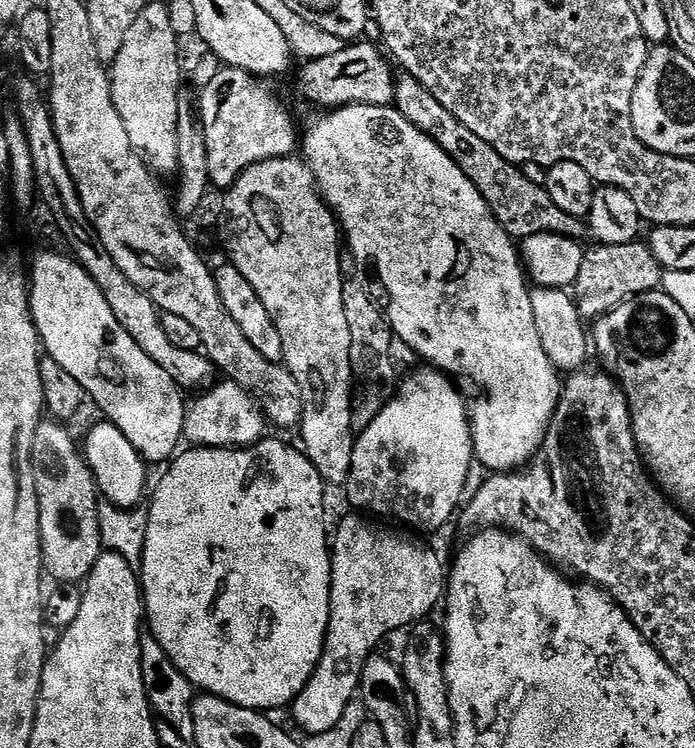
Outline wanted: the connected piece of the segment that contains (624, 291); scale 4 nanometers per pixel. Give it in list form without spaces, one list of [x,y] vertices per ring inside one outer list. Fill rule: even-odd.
[[[635,240],[630,243],[600,244],[595,247],[585,253],[582,268],[574,285],[574,298],[579,306],[580,315],[586,320],[599,319],[625,300],[655,291],[663,285],[664,269],[653,256],[647,243]]]

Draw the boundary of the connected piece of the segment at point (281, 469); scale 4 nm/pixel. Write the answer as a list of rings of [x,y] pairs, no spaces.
[[[265,438],[256,444],[249,444],[246,448],[205,448],[203,446],[193,447],[192,452],[181,451],[179,455],[171,461],[168,473],[160,480],[160,485],[156,488],[156,497],[152,500],[152,508],[148,513],[148,539],[144,547],[142,562],[144,562],[144,572],[142,568],[142,581],[144,591],[144,603],[146,605],[146,620],[151,626],[152,632],[156,635],[156,640],[161,649],[167,652],[173,663],[184,673],[197,689],[213,696],[221,696],[224,700],[229,700],[232,704],[237,704],[240,708],[254,708],[257,710],[269,710],[268,708],[280,708],[291,705],[292,701],[310,682],[310,678],[316,672],[316,667],[320,665],[320,659],[324,653],[324,641],[328,639],[328,623],[332,614],[332,550],[330,547],[330,528],[324,525],[324,488],[326,481],[320,476],[314,462],[307,452],[299,447],[291,448],[284,440],[271,440]]]

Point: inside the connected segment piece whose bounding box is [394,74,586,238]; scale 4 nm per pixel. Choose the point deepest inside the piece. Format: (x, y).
(523, 208)

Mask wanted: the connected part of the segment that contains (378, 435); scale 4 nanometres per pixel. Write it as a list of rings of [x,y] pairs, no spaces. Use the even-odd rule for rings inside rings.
[[[432,366],[422,367],[426,368],[420,368],[410,373],[405,380],[403,377],[399,381],[395,395],[384,405],[370,426],[366,426],[355,437],[352,472],[346,481],[348,496],[360,507],[357,509],[377,512],[380,518],[393,516],[396,519],[393,521],[416,530],[440,528],[455,514],[464,496],[464,487],[468,484],[468,471],[474,465],[469,405],[466,400],[464,404],[463,394],[452,385],[455,383],[445,373]]]

